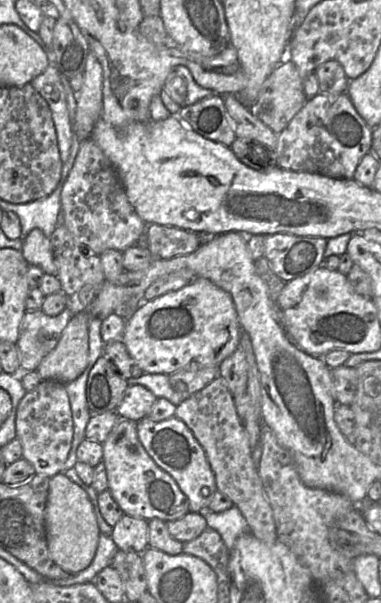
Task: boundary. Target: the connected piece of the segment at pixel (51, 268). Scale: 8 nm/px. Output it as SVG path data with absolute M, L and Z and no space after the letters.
M40 229L31 230L23 239L21 252L29 265L39 267L45 274L57 276L50 239Z

